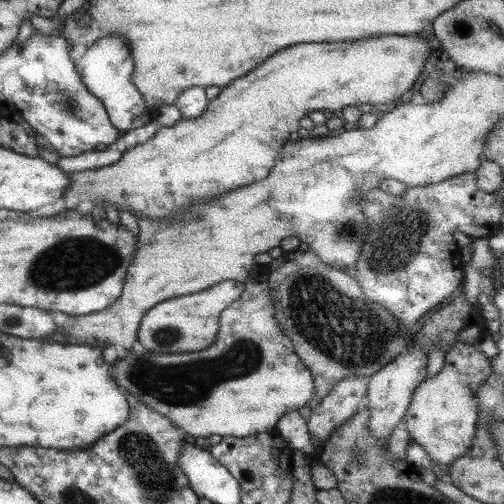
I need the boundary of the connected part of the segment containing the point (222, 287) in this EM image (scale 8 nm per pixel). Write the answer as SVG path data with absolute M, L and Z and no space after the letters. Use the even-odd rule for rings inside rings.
M234 280L221 281L195 294L173 297L155 303L140 318L136 332L143 348L163 354L188 353L207 348L216 336L219 314L243 292L244 285Z

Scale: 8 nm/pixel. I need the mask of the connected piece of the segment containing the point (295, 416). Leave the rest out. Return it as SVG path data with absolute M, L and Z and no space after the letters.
M298 411L284 412L279 418L279 422L275 424L275 430L291 450L301 451L308 456L311 454L319 456L321 450L311 442L305 420Z

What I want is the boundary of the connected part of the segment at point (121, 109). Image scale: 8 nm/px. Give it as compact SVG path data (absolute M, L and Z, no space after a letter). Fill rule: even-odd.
M109 36L97 40L79 60L73 60L73 64L79 70L78 75L83 86L103 105L111 126L121 134L145 126L152 120L153 114L130 81L131 58L127 54L127 48L123 48L121 38Z

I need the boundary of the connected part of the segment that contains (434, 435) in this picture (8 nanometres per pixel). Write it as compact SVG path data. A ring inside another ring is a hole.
M455 340L450 350L443 355L445 357L443 368L433 378L424 379L413 390L404 414L404 428L407 430L409 440L415 441L427 451L431 460L448 474L449 462L470 449L478 420L475 391L492 373L489 358L473 343Z

